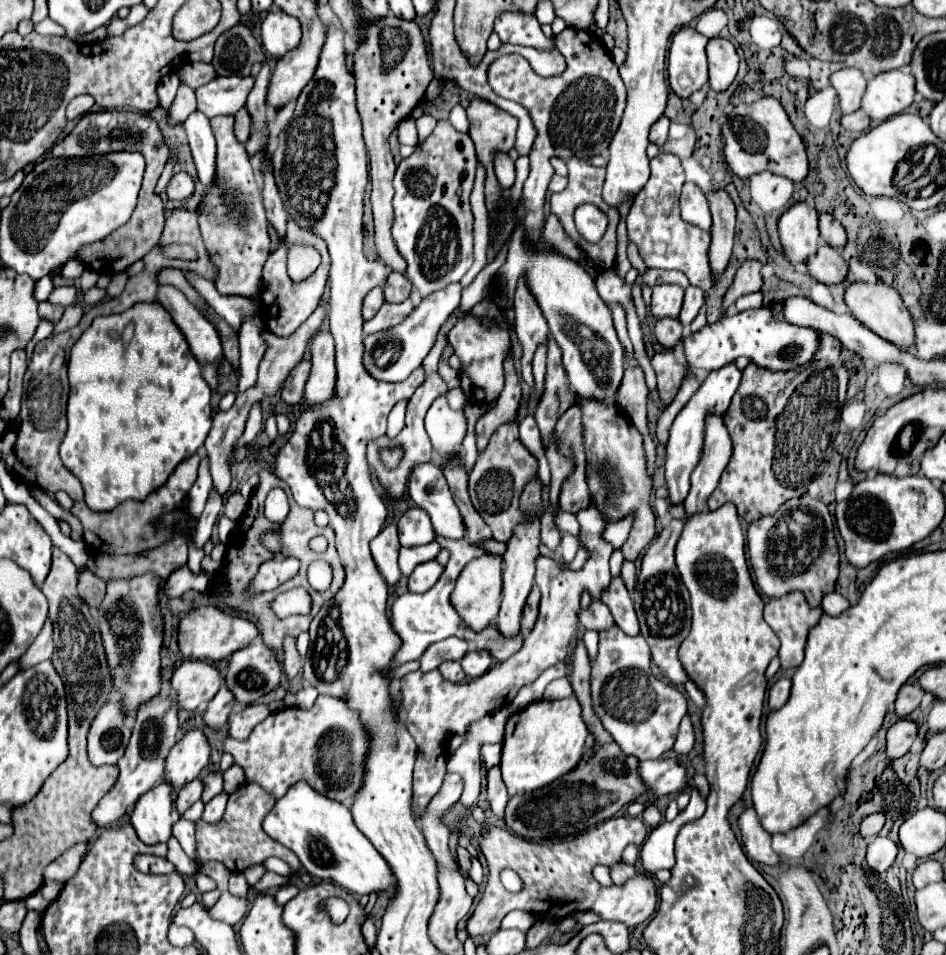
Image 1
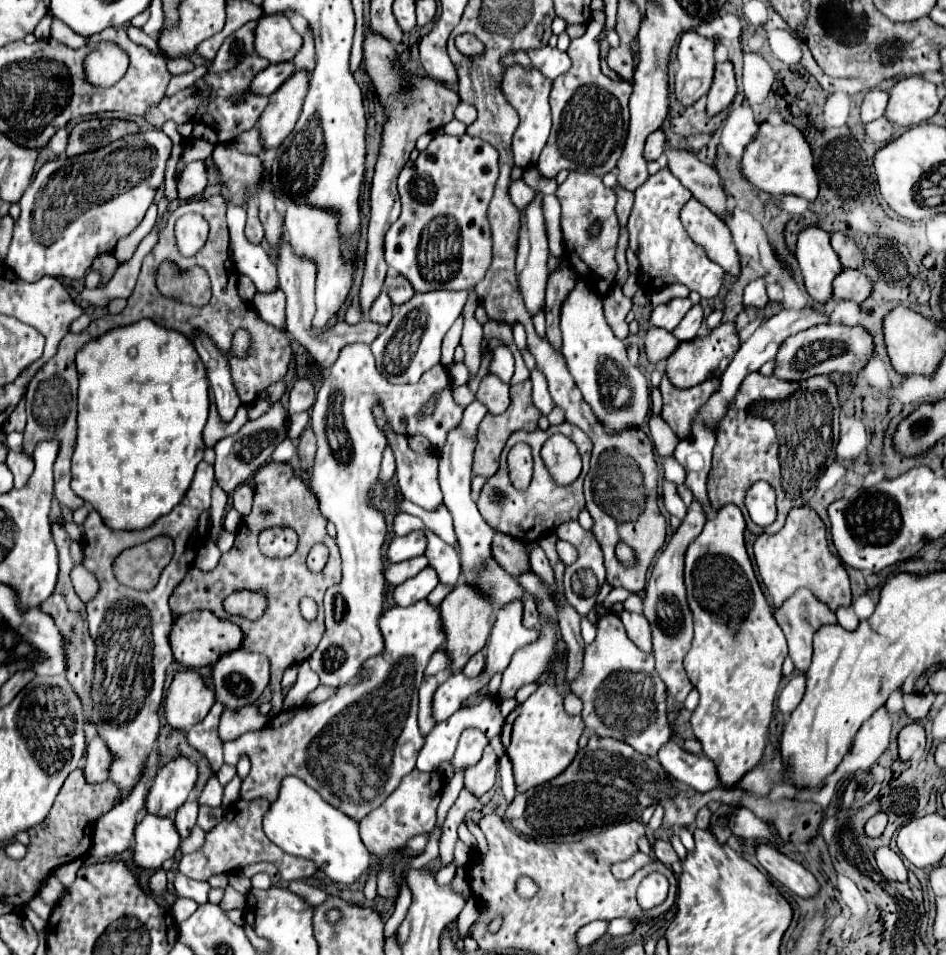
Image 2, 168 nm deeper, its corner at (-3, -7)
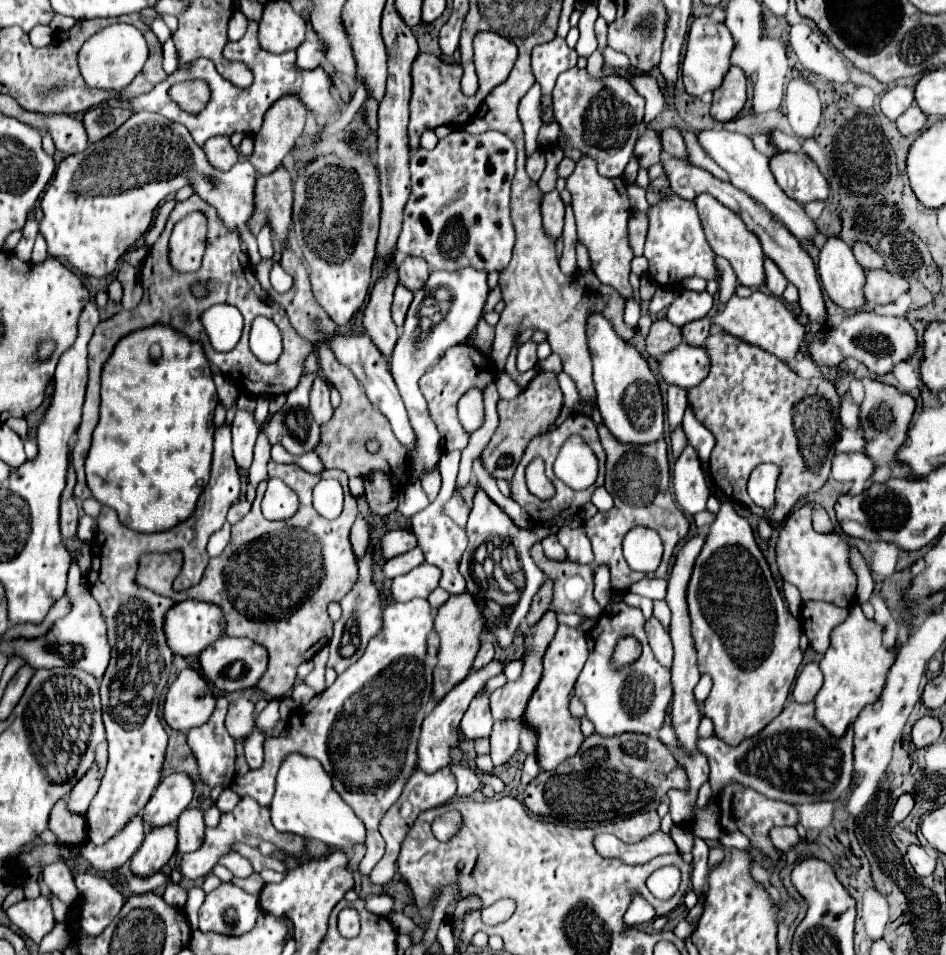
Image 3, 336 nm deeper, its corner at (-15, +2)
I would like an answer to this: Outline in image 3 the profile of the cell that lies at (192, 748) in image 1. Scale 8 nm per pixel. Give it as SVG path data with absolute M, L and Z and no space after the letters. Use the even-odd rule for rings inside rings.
M187 774L167 776L153 792L151 800L143 808L143 820L149 828L175 826L179 814L193 798L193 780Z

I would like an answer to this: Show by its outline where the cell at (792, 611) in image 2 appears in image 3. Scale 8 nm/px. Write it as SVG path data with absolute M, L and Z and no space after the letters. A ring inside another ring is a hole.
M805 602L801 608L801 628L809 638L809 646L823 654L829 648L829 634L847 618L847 610L827 602Z

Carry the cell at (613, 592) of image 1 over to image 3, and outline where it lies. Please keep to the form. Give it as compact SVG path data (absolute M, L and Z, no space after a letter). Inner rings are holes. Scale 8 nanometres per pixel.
M655 616L651 620L647 620L645 632L647 632L651 650L653 650L655 658L659 660L659 664L665 666L667 670L671 670L671 664L673 664L673 644L671 644L669 632L665 632L665 628L661 626L661 622Z

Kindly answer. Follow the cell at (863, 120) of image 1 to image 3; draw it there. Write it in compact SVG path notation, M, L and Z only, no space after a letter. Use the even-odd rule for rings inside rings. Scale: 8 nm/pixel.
M911 106L903 116L899 116L897 120L897 130L905 136L909 134L917 134L925 128L925 122L927 122L927 116L917 108L917 106Z

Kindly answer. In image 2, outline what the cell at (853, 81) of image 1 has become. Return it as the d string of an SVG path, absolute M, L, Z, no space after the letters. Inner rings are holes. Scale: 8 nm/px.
M871 89L865 93L863 103L861 103L861 121L873 121L883 115L883 109L887 105L887 93L881 89Z

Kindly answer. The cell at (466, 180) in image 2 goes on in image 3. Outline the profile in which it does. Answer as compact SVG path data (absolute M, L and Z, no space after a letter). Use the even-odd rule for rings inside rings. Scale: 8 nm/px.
M453 130L447 138L439 140L435 150L419 148L417 152L413 152L411 154L411 200L407 202L407 208L405 208L405 214L403 214L403 230L401 230L401 236L399 236L399 252L409 254L409 256L419 256L419 258L427 260L427 264L435 270L457 272L459 268L465 268L465 266L483 268L487 272L503 270L511 260L511 252L513 252L513 244L515 244L515 230L513 230L513 224L511 224L511 218L509 218L509 196L511 196L513 174L515 174L515 144L507 136L503 136L501 132L483 132L479 136L471 136L465 130Z

